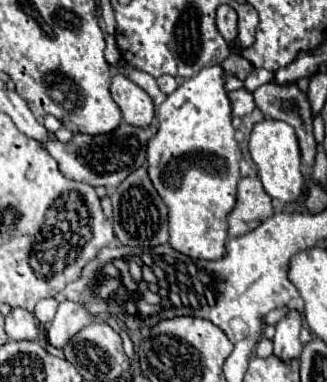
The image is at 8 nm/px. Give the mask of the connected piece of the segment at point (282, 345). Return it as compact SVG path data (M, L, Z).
M291 311L275 327L275 337L271 339L273 341L273 355L285 363L291 359L297 359L303 349L303 345L299 341L299 331L301 331L301 317L297 311Z

